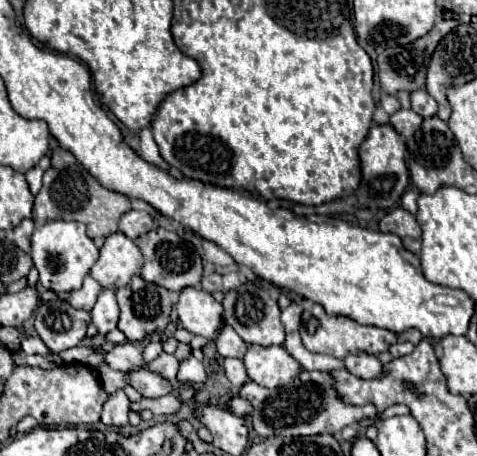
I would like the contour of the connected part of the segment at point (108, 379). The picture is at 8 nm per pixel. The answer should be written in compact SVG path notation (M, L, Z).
M100 365L100 367L96 367L96 371L100 375L100 383L104 383L104 391L114 393L116 389L126 387L126 375L122 371L114 371L108 365Z

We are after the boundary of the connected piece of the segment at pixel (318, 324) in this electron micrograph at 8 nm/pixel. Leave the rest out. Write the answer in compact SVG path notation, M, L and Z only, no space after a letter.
M314 305L312 309L306 309L302 313L302 325L300 325L300 337L306 349L314 353L326 353L338 359L344 359L350 353L370 353L370 355L380 355L382 351L388 351L392 343L398 341L398 335L380 329L380 327L370 327L370 325L360 325L350 317L342 315L328 315L322 305Z

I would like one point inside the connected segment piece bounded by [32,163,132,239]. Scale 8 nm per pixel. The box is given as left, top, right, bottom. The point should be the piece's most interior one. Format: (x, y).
(72, 194)

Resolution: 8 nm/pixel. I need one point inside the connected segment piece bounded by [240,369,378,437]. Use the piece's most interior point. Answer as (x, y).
(310, 406)

